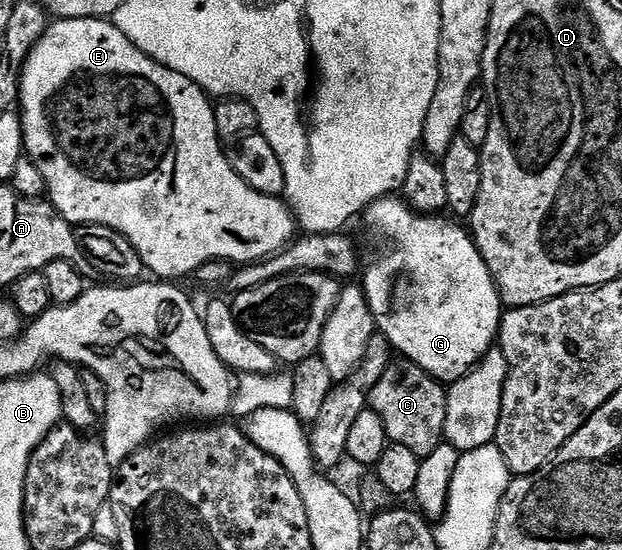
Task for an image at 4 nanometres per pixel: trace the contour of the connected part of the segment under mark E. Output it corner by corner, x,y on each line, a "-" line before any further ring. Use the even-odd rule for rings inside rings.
109,18
54,19
43,36
33,44
21,75
19,111
23,122
25,150
33,161
41,166
43,178
47,178
48,203
52,204
58,214
71,225
111,226
111,230
123,234
127,242
135,246
142,265
157,275
154,277
165,282
180,281
180,276
192,277
199,266
212,260
227,260
234,266
251,264
254,260
265,260
268,256
288,248
299,228
297,221
293,219
293,211
284,199
264,196
251,190
251,186
247,186
247,182
243,182
243,178
235,174
215,126
214,107
214,101
198,84
191,82
191,78
175,74
175,70
151,59
146,52
139,50
139,46
132,44
127,34
123,34
123,30
119,30
116,23

